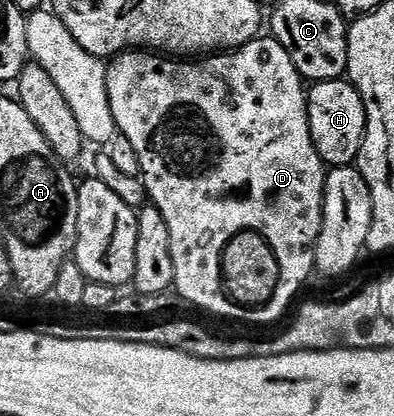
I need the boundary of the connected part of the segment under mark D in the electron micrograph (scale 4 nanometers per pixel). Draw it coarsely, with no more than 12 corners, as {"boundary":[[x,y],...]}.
{"boundary":[[290,52],[107,63],[174,290],[276,322],[326,167]]}

